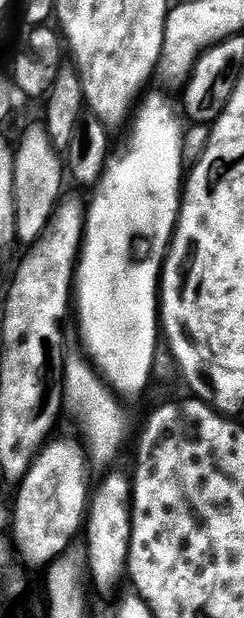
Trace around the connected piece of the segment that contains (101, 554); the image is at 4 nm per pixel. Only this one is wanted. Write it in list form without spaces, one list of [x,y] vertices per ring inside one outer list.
[[[122,474],[108,475],[93,491],[86,510],[86,568],[93,588],[102,596],[110,596],[127,571],[129,541],[132,539],[131,481]]]

